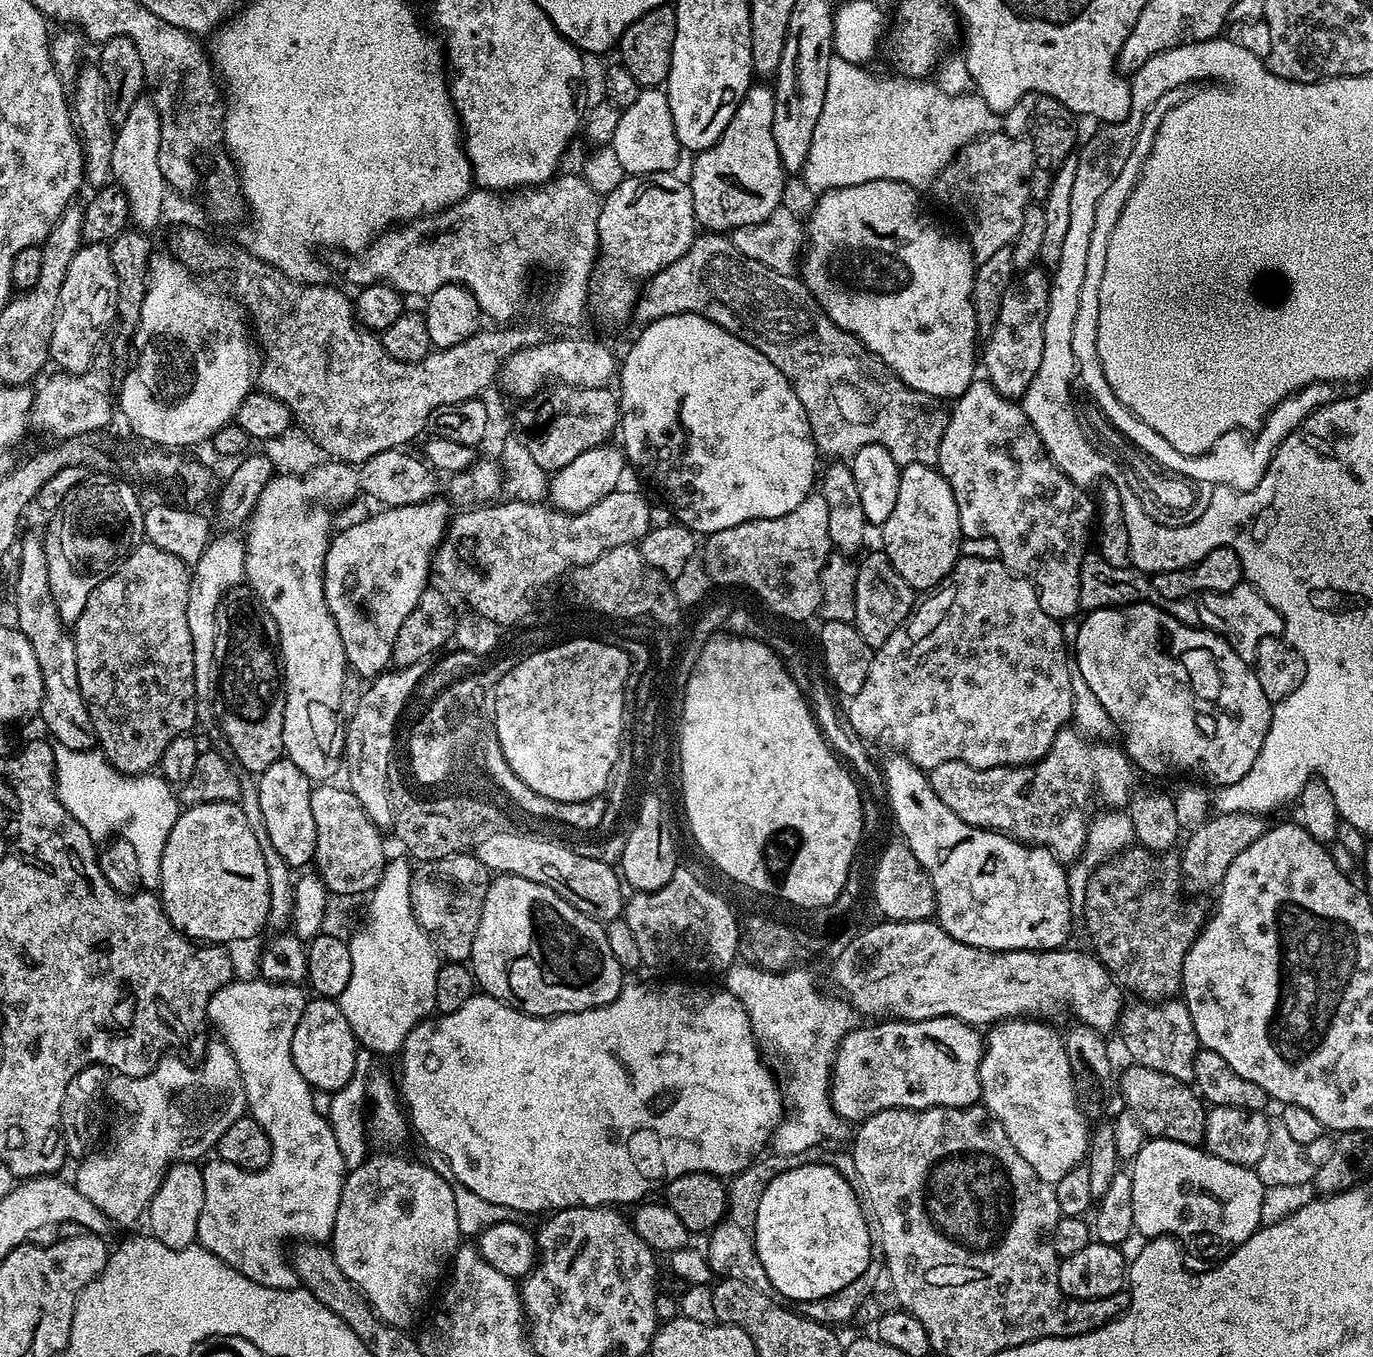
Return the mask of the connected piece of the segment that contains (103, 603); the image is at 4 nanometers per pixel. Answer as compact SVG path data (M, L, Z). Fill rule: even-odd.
M141 542L132 549L129 556L112 571L106 579L101 580L98 586L94 586L94 590L90 594L90 598L86 598L86 610L82 610L82 618L78 618L78 622L74 626L74 635L76 638L76 653L78 654L78 686L80 693L84 699L84 704L88 707L88 713L92 719L92 729L96 732L96 739L98 741L98 748L106 757L112 767L123 772L126 776L138 776L141 774L148 774L159 765L162 754L166 750L166 746L170 746L170 742L174 742L174 738L183 736L193 731L192 727L197 727L198 721L196 719L196 695L194 694L194 650L190 642L190 622L186 622L186 598L190 598L190 582L192 581L192 574L189 565L183 564L178 558L174 558L174 554L166 554L166 550L158 550L158 546Z

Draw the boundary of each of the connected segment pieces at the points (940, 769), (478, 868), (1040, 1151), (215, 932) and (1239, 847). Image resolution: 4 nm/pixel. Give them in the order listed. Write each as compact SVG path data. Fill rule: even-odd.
M1065 726L1054 738L1054 742L1050 746L1048 753L1041 760L1036 761L1035 764L1022 764L1014 768L975 768L961 760L951 760L950 762L942 762L938 766L931 768L927 773L927 777L937 798L946 806L950 806L950 810L954 810L954 814L958 814L958 818L962 818L962 822L966 822L975 828L989 828L992 832L1005 832L1006 835L1012 836L1015 840L1021 840L1024 844L1039 846L1050 850L1061 864L1068 866L1084 851L1084 840L1088 837L1088 826L1090 823L1088 803L1091 802L1092 795L1096 792L1096 783L1100 783L1100 796L1106 803L1124 806L1127 805L1134 792L1134 789L1132 789L1132 771L1134 771L1134 765L1128 759L1128 754L1124 751L1123 747L1116 745L1115 748L1112 742L1093 742L1091 739L1081 735L1075 727Z
M474 854L442 857L440 860L421 863L413 871L410 890L413 913L445 961L464 962L471 957L489 879L490 869Z
M1005 1018L993 1023L988 1030L984 1056L980 1059L980 1100L983 1107L1000 1123L1002 1130L1006 1130L1006 1138L1010 1138L1014 1150L1030 1162L1034 1174L1038 1174L1042 1182L1055 1186L1058 1178L1087 1157L1090 1135L1090 1124L1084 1121L1086 1116L1078 1099L1078 1084L1072 1075L1064 1040L1040 1018Z
M239 803L193 804L177 815L162 850L158 895L170 923L193 942L228 946L231 940L248 940L266 928L268 867Z
M1221 812L1209 815L1204 824L1191 829L1188 841L1184 844L1184 853L1178 856L1179 875L1192 888L1215 887L1224 881L1226 870L1230 870L1230 862L1250 846L1250 842L1258 842L1262 834L1268 831L1270 824L1263 815L1254 812Z

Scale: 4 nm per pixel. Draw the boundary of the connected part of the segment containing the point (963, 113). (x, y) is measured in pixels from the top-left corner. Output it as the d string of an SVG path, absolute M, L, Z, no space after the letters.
M833 55L828 71L828 81L826 82L826 98L822 102L822 114L818 114L818 126L814 126L814 138L810 138L810 154L804 163L802 179L810 191L815 194L832 192L836 188L849 188L858 186L862 182L878 182L879 180L893 180L908 184L917 190L923 190L924 187L935 185L940 171L947 164L952 163L952 159L963 150L972 140L979 140L982 136L987 136L990 132L995 132L1001 127L1002 120L997 113L986 106L984 97L979 94L965 94L963 96L952 96L949 92L944 91L939 83L924 84L920 78L899 78L900 80L891 80L888 76L875 76L872 72L867 72L867 67L846 62L846 58Z

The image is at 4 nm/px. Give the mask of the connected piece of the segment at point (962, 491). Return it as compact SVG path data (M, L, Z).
M973 379L972 385L955 397L953 404L956 405L948 412L935 467L950 482L950 490L954 490L961 537L974 539L986 535L996 540L1008 540L1008 532L1012 532L1012 524L1016 524L1016 520L1008 520L1008 480L1060 480L1060 469L1044 451L1023 407L1015 399L998 394L988 379Z

